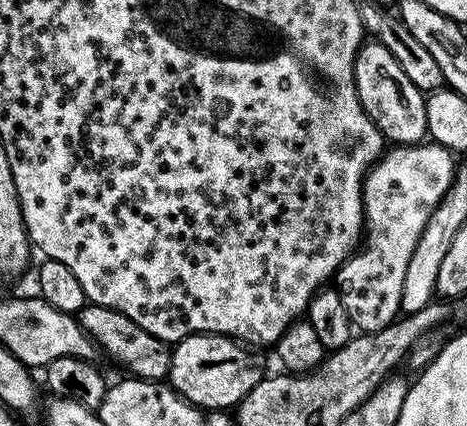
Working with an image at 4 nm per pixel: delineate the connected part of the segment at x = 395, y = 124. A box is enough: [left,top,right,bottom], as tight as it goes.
[355,41,428,146]

